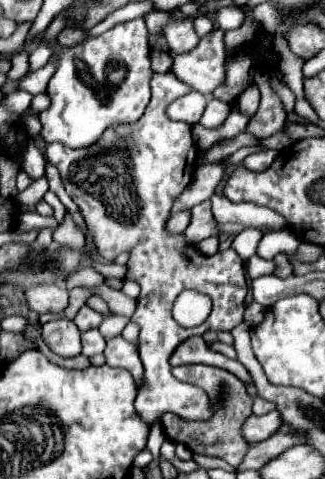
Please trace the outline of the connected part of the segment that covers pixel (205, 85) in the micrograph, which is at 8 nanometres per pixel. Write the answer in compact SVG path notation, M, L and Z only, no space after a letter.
M213 29L209 35L205 35L199 45L183 55L171 55L173 57L173 73L183 79L187 85L191 85L195 91L203 95L211 95L217 87L225 85L225 43L223 43L225 31Z

